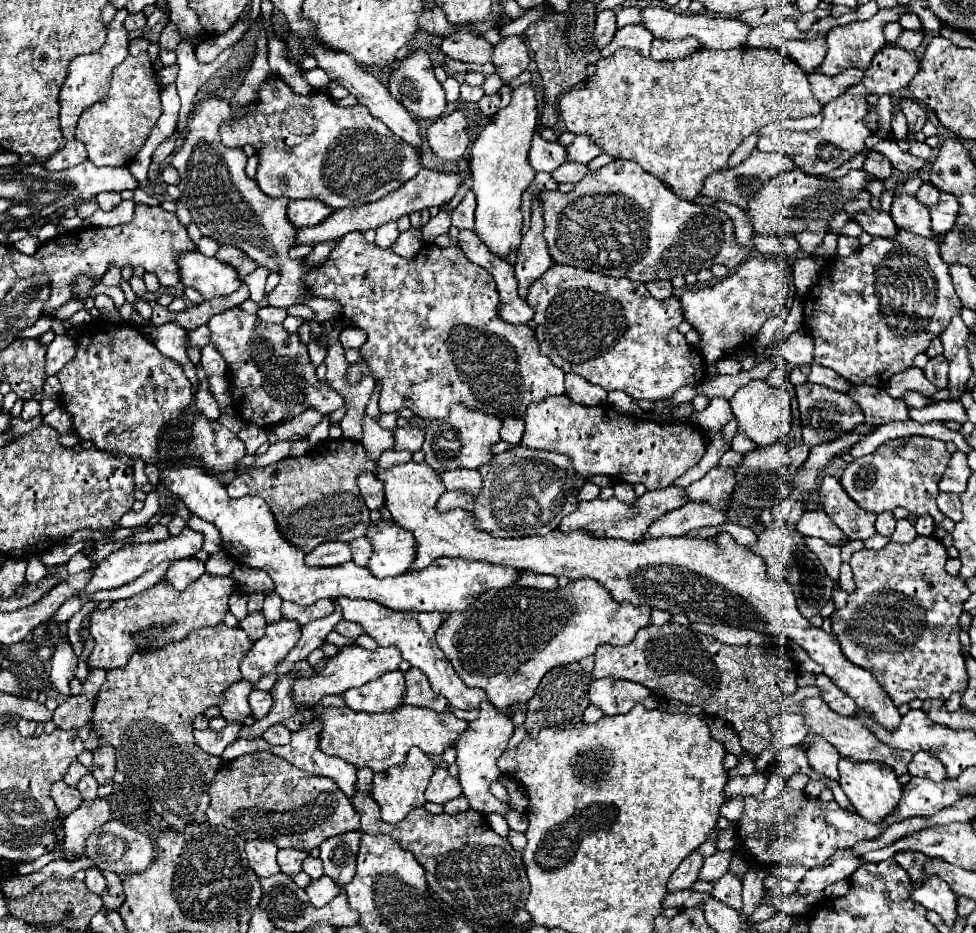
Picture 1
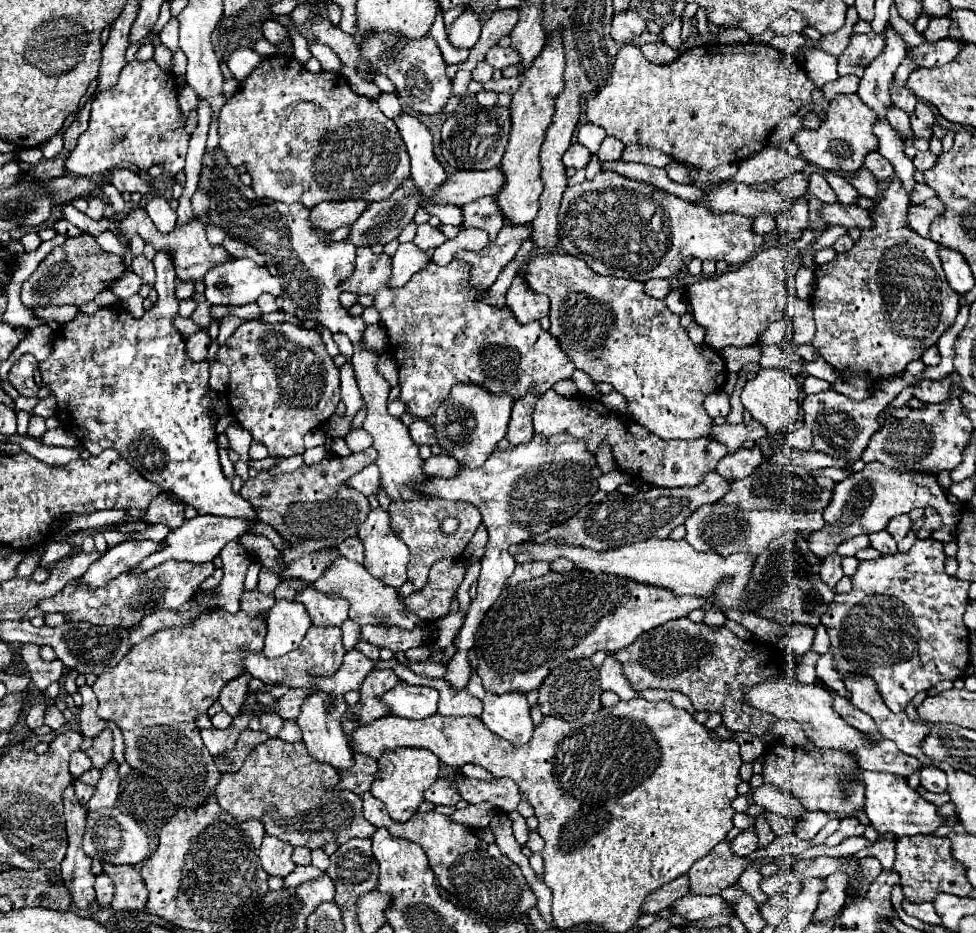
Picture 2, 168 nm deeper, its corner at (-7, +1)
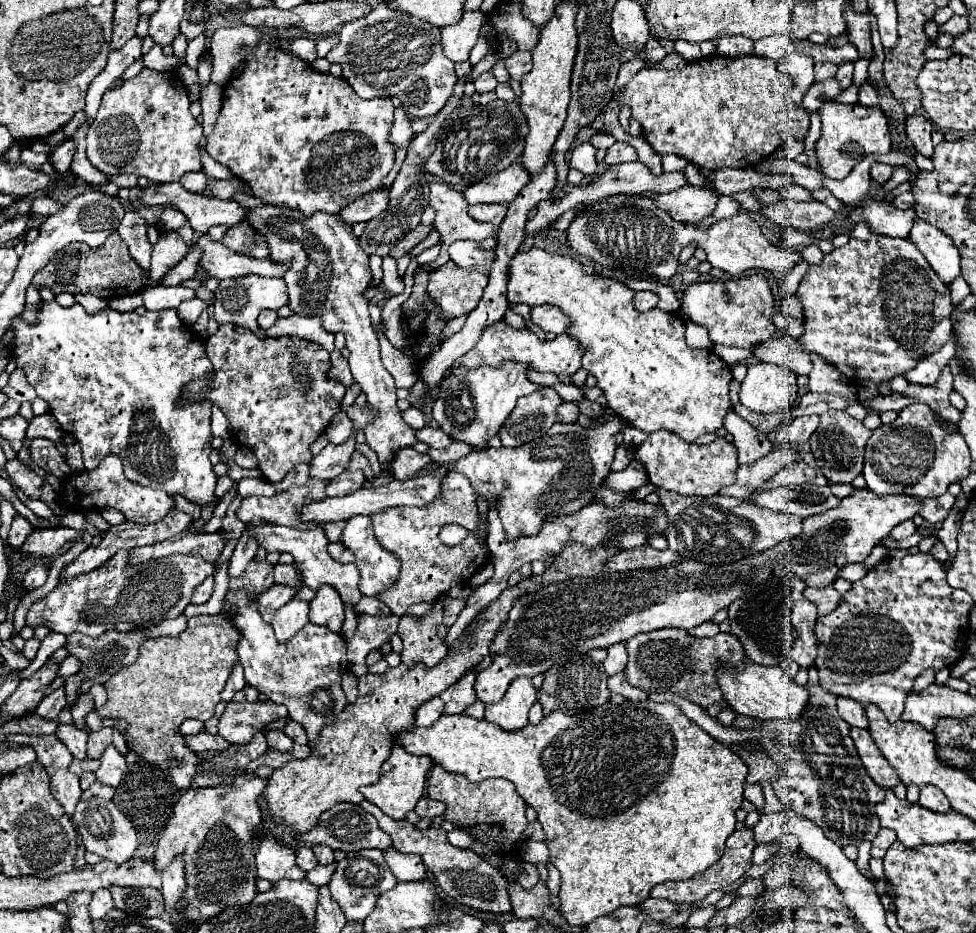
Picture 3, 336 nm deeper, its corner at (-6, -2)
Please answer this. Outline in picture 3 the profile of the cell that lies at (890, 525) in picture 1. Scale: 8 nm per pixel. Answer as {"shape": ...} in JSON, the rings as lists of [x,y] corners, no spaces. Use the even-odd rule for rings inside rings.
{"shape":[[[907,520],[907,522],[897,524],[897,526],[891,530],[891,538],[901,540],[901,538],[907,538],[907,536],[911,536],[911,534],[915,534],[915,532],[917,532],[917,526],[913,524],[913,520]]]}

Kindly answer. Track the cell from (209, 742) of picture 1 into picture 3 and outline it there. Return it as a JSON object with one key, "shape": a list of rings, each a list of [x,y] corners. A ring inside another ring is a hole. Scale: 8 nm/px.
{"shape":[[[201,732],[201,734],[195,734],[195,736],[185,736],[185,742],[187,742],[187,748],[195,754],[199,752],[207,752],[207,750],[225,750],[229,746],[227,740],[223,740],[219,734],[213,736],[209,732]]]}

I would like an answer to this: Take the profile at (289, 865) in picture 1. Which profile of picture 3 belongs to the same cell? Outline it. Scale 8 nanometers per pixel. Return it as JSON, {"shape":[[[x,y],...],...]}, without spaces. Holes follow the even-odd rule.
{"shape":[[[303,846],[303,848],[297,850],[297,866],[301,870],[305,870],[305,872],[309,872],[309,870],[313,870],[317,866],[317,858],[315,858],[315,854],[313,854],[313,850],[309,846]]]}

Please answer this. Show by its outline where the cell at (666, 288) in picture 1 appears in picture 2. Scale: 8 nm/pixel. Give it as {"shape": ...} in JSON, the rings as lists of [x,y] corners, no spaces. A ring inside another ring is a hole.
{"shape":[[[648,279],[646,283],[646,293],[656,299],[664,299],[670,293],[670,281],[668,279]]]}

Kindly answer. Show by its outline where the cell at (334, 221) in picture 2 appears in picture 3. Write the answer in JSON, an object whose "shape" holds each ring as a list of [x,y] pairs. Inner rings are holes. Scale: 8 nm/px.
{"shape":[[[387,188],[375,190],[371,194],[365,194],[363,198],[357,198],[355,202],[351,202],[349,206],[345,206],[341,210],[341,218],[349,224],[357,224],[357,222],[367,222],[375,216],[379,216],[389,202],[389,194]]]}

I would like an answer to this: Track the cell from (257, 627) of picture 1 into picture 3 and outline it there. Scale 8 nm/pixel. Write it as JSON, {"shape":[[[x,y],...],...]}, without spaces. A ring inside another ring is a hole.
{"shape":[[[251,560],[247,570],[243,572],[243,578],[231,578],[229,580],[231,590],[237,590],[241,586],[245,586],[257,594],[271,588],[273,586],[273,564],[267,560],[263,560],[263,562]]]}

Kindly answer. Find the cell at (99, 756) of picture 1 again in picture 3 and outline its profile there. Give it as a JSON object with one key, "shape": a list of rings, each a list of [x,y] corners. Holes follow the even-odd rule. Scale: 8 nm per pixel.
{"shape":[[[103,728],[97,732],[89,732],[89,746],[87,746],[87,754],[89,758],[99,758],[103,754],[103,750],[113,742],[111,740],[113,730],[111,728]]]}

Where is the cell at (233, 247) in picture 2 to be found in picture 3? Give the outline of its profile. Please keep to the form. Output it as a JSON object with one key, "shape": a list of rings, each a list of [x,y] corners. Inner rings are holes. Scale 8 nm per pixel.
{"shape":[[[245,222],[231,226],[225,232],[221,242],[239,254],[249,254],[253,258],[267,258],[269,256],[267,242],[263,242],[263,238],[259,238],[259,234],[255,234],[255,230],[251,230],[251,226],[247,226]]]}

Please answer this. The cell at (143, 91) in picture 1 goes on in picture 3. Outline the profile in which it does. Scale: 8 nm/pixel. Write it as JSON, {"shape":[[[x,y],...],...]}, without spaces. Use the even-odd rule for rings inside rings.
{"shape":[[[143,68],[135,78],[127,80],[123,86],[105,92],[97,118],[93,120],[87,134],[87,158],[93,166],[97,166],[103,174],[137,174],[145,176],[157,184],[179,182],[187,172],[199,172],[199,138],[203,136],[201,124],[189,112],[189,94],[175,72],[157,72]]]}

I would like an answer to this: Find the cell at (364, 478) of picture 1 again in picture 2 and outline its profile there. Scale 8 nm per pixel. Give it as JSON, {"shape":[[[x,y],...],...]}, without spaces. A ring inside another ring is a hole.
{"shape":[[[372,463],[368,467],[364,467],[360,473],[356,473],[354,477],[350,477],[348,485],[358,489],[360,493],[364,493],[366,497],[370,495],[378,495],[380,493],[380,473],[378,473],[378,467]]]}

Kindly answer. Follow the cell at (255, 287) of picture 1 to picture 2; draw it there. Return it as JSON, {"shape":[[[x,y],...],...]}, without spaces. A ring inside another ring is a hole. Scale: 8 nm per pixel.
{"shape":[[[264,293],[264,295],[260,295],[260,299],[258,299],[256,303],[260,305],[260,311],[262,311],[262,313],[272,313],[272,311],[278,311],[278,305],[276,305],[274,299],[276,299],[274,295]]]}

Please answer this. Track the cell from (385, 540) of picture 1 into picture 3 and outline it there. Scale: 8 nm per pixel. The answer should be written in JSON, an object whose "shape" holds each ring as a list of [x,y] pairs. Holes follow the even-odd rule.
{"shape":[[[355,516],[347,520],[343,534],[341,534],[341,544],[349,548],[355,554],[355,564],[359,566],[361,580],[359,580],[359,590],[363,590],[363,596],[375,596],[389,588],[397,578],[399,578],[399,560],[395,554],[387,552],[381,548],[381,544],[373,536],[373,524],[369,516]]]}

